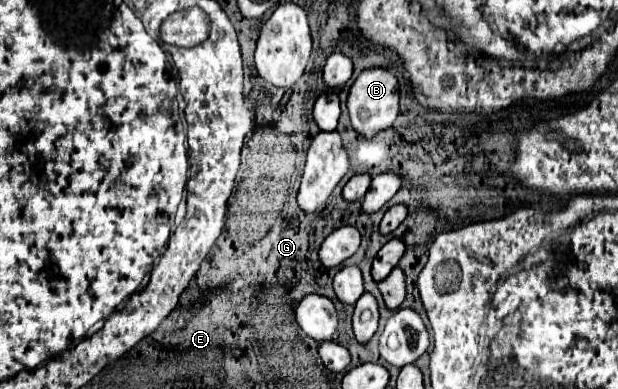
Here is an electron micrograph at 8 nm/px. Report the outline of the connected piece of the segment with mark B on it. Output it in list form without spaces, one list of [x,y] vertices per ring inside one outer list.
[[[374,66],[362,70],[360,76],[354,80],[346,102],[352,126],[356,128],[356,132],[360,132],[366,138],[372,138],[376,132],[390,128],[398,116],[398,100],[400,100],[398,80],[388,68]]]

